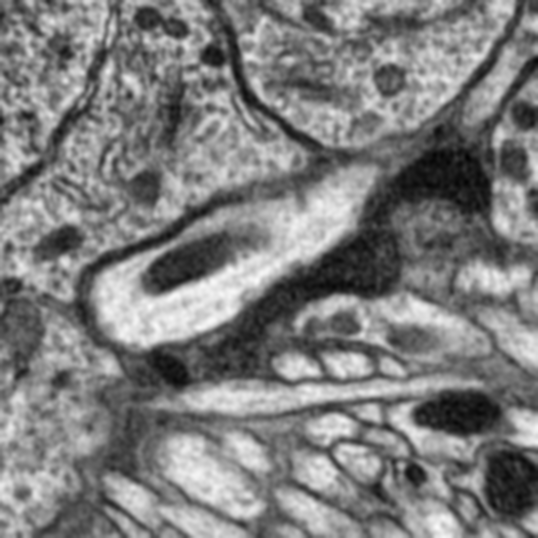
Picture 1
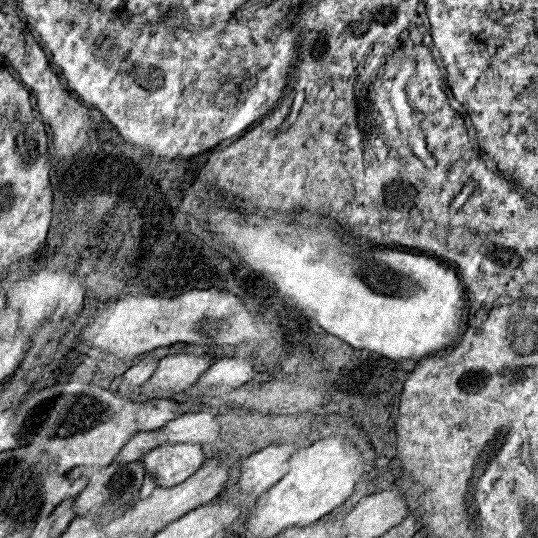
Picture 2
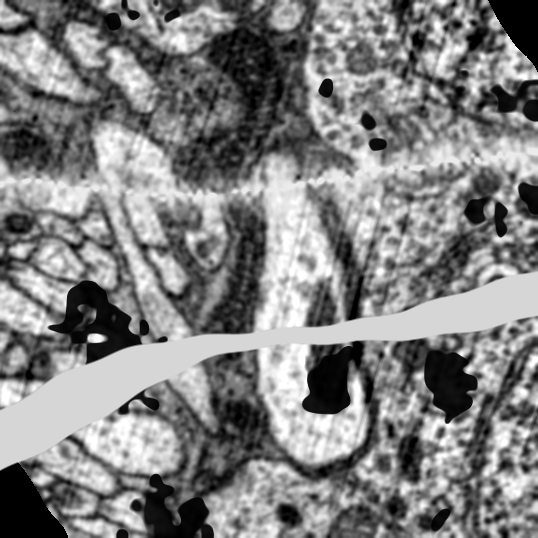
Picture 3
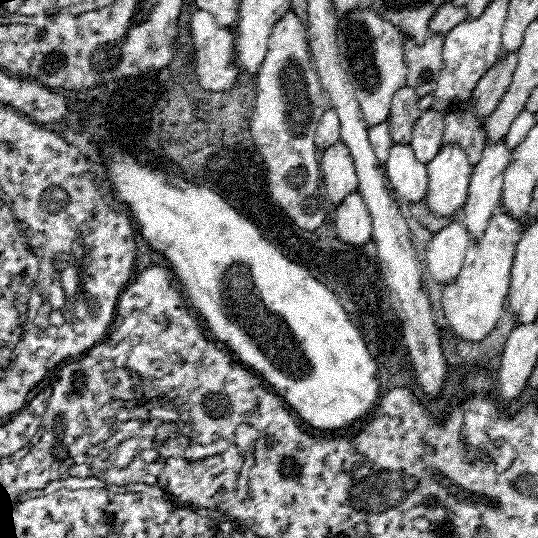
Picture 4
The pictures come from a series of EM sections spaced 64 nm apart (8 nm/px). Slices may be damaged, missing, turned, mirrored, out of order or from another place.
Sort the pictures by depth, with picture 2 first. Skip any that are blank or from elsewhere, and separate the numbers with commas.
2, 3, 1, 4

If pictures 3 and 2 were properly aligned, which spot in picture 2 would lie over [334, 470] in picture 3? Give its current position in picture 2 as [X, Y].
[459, 319]

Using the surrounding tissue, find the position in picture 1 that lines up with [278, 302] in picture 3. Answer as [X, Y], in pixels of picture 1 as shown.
[231, 288]

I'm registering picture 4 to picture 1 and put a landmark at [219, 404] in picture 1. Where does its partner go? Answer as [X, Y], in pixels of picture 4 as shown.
[411, 281]

